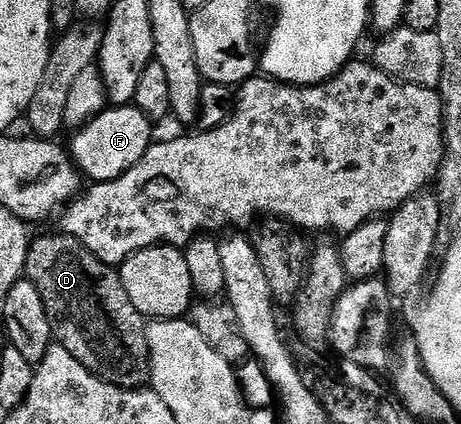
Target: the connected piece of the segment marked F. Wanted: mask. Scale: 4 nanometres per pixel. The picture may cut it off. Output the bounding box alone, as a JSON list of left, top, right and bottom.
[68,106,152,183]

